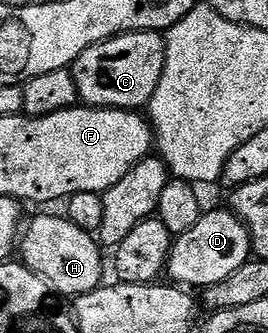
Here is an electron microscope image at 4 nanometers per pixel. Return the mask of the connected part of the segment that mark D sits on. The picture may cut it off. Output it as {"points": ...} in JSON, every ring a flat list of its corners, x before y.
{"points":[[207,210,197,222,197,226,193,226,193,230,185,230,185,234,174,237,167,259,166,275,172,276,170,279,176,285,202,290,217,282,225,282,229,274,234,274,246,260,252,259,252,256,251,235,247,233,247,227,242,220,230,210]]}

